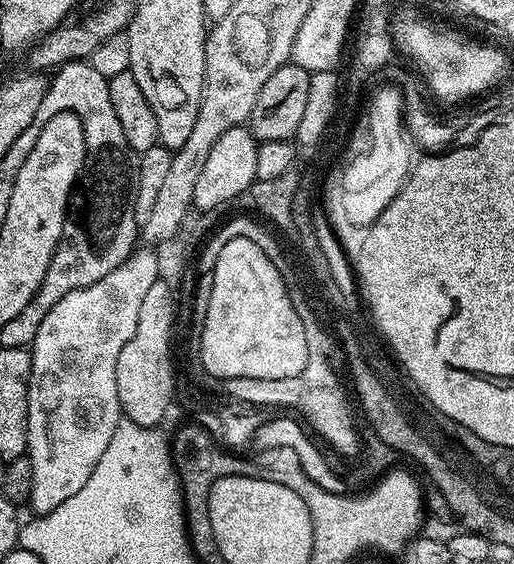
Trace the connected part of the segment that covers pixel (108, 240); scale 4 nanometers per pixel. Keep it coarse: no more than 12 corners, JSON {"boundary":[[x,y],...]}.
{"boundary":[[90,62],[50,76],[35,118],[72,111],[89,169],[63,222],[75,283],[136,250],[139,155]]}

